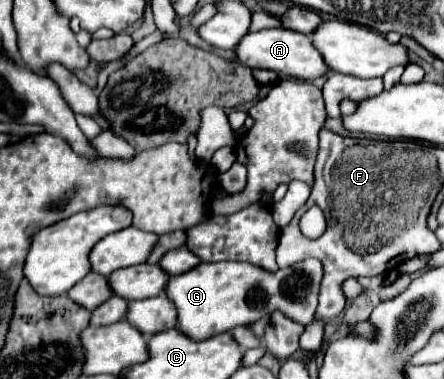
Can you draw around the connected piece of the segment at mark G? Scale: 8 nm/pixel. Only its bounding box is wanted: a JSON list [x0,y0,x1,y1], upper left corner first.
[164,259,322,341]

